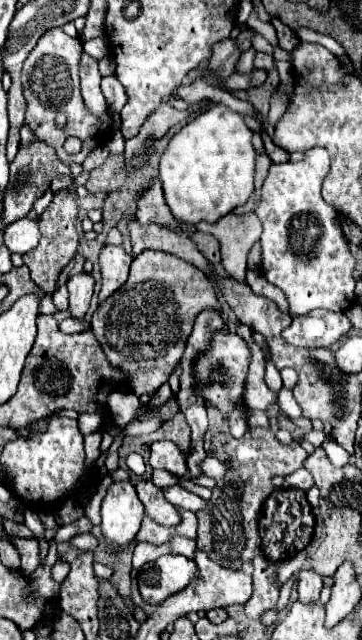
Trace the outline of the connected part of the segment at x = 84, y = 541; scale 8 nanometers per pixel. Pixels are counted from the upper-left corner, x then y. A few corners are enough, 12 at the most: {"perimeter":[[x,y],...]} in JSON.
{"perimeter":[[92,533],[77,535],[70,540],[79,550],[96,550],[100,541]]}

